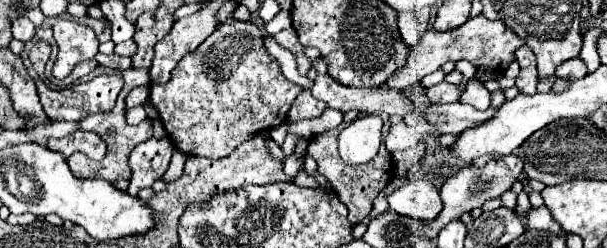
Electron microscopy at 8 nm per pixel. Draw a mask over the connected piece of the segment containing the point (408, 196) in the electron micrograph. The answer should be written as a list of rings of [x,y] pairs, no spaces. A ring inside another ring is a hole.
[[[412,180],[388,196],[388,206],[400,216],[408,216],[416,222],[428,222],[442,210],[442,200],[434,184],[426,180]]]

